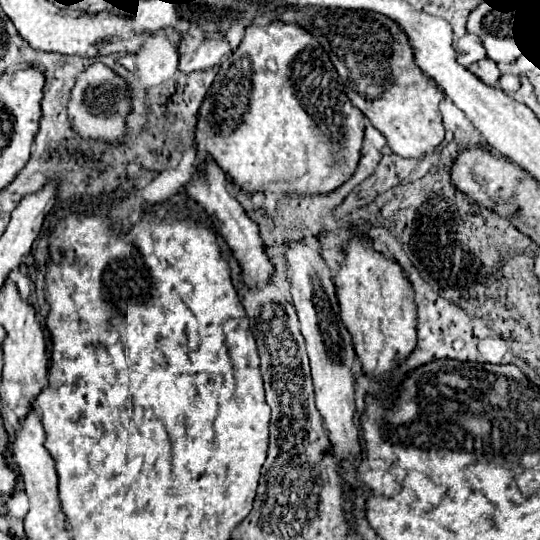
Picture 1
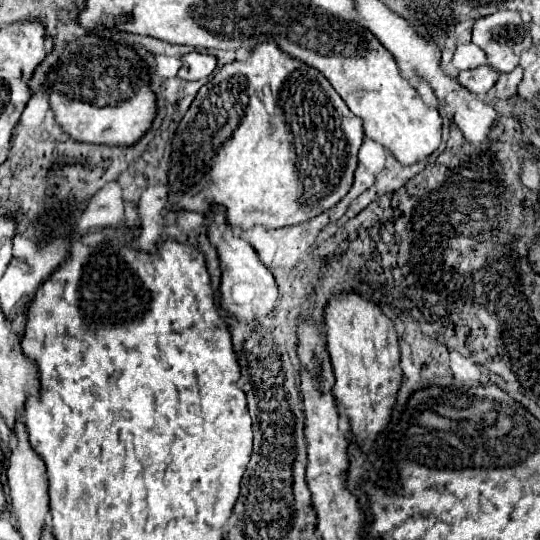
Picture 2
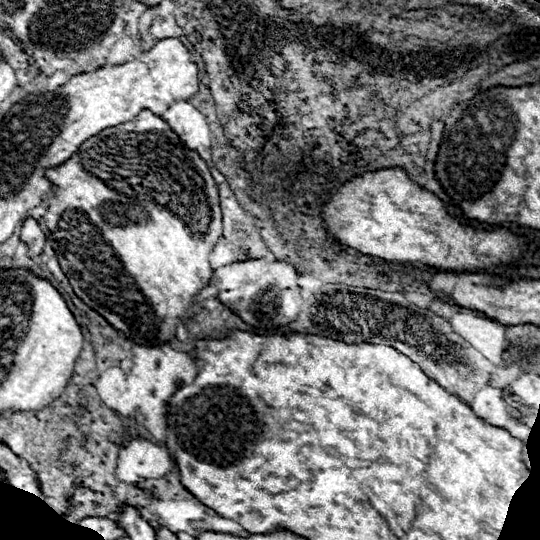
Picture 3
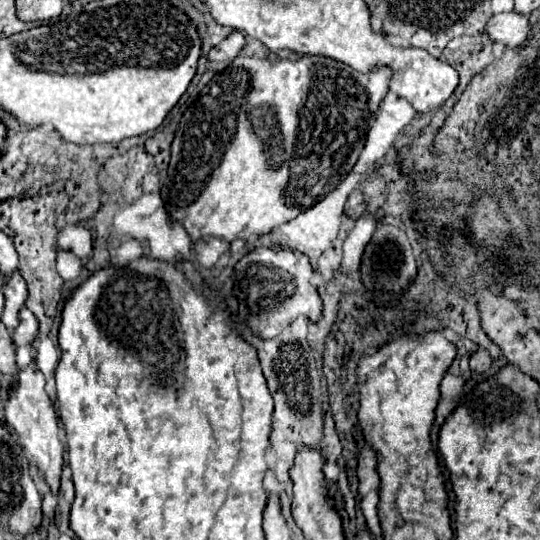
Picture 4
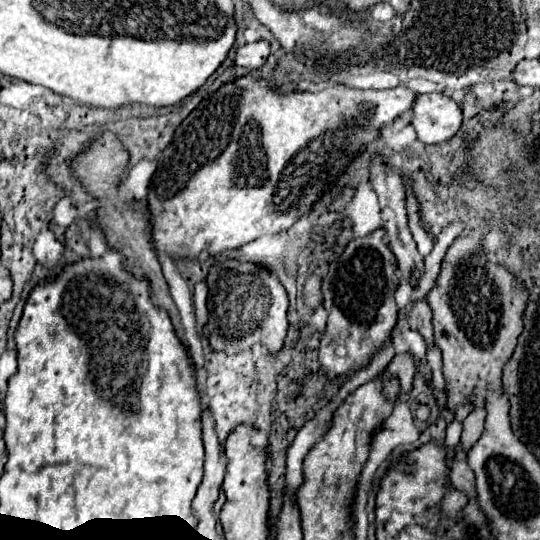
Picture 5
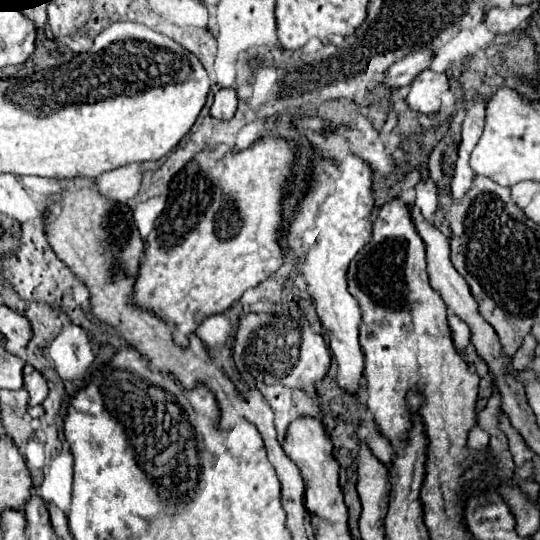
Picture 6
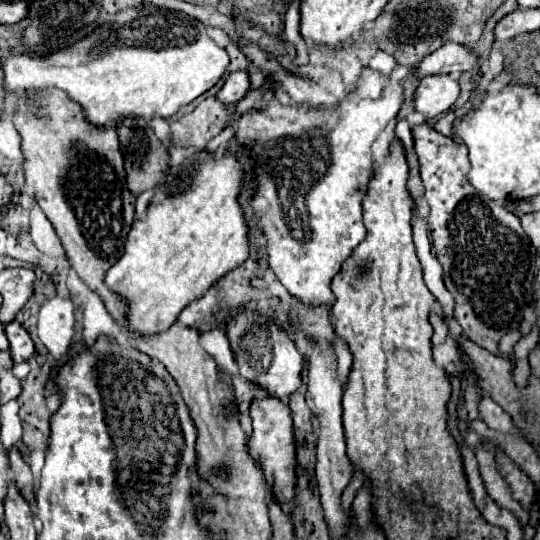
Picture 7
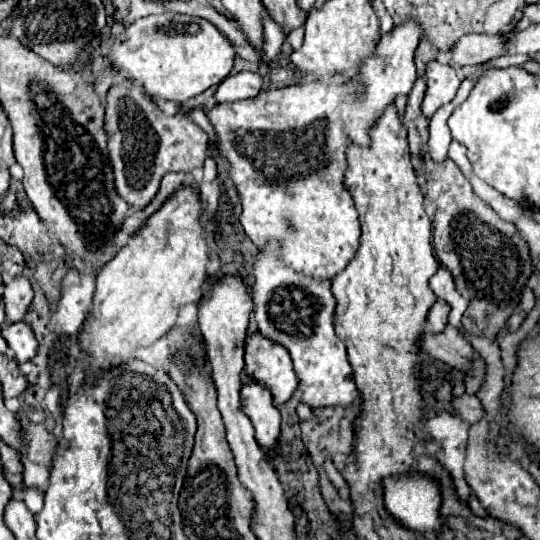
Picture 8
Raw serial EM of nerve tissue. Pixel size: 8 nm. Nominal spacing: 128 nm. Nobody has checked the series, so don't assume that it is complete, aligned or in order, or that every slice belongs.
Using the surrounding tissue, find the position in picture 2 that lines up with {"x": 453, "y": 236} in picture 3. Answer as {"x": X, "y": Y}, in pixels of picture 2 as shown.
{"x": 380, "y": 448}

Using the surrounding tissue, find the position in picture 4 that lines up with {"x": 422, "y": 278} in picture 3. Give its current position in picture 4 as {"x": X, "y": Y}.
{"x": 354, "y": 413}

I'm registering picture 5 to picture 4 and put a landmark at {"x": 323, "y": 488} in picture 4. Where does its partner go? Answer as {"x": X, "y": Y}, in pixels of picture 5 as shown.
{"x": 252, "y": 499}

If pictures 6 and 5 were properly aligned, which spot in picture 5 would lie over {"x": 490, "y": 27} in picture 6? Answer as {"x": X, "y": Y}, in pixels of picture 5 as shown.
{"x": 523, "y": 67}

